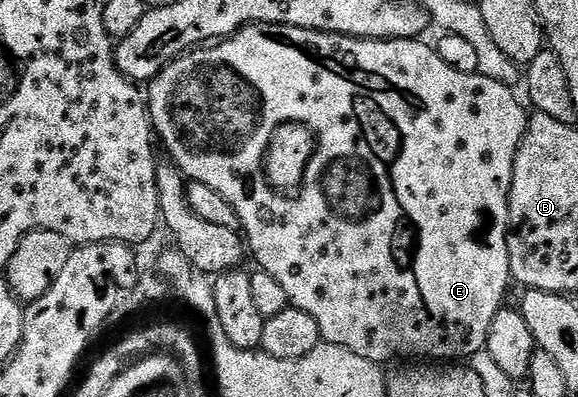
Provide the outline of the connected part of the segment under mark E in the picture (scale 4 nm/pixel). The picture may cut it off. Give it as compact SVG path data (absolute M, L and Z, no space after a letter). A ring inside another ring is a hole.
M250 24L243 26L242 29L238 29L231 37L224 37L216 40L214 43L196 47L180 55L176 61L170 61L149 82L145 89L147 110L151 112L151 127L154 136L158 138L161 145L161 140L163 140L163 145L167 148L168 155L171 156L168 158L179 166L179 172L183 174L184 178L205 183L205 187L213 187L213 191L217 191L217 195L221 195L221 199L227 200L229 207L233 207L233 211L237 211L239 229L245 234L245 245L249 250L250 256L251 253L255 256L255 261L259 264L256 266L262 272L273 275L273 279L277 279L277 283L281 283L281 288L285 290L290 308L300 309L301 311L306 311L309 315L313 315L313 320L317 322L317 327L321 331L323 341L326 344L345 347L345 351L353 351L353 355L361 355L361 359L369 359L376 363L391 361L395 356L411 357L407 359L430 359L435 363L451 363L456 359L470 359L475 352L481 352L485 349L487 336L489 335L489 326L493 323L493 315L497 315L497 311L504 308L505 301L503 301L503 296L507 293L507 284L510 286L513 281L511 268L509 267L509 243L507 242L507 230L511 228L509 223L509 191L513 183L513 163L517 159L517 151L521 147L521 139L527 130L528 110L525 108L522 100L519 102L515 98L516 90L512 86L502 85L493 79L482 77L480 73L453 71L453 67L449 67L449 63L445 63L445 59L441 59L439 52L432 46L430 49L425 42L426 40L423 39L374 41L368 37L350 37L340 33L326 33L316 29L302 29L301 27L289 27L288 25ZM284 124L305 125L314 134L314 153L308 161L307 169L304 171L303 182L294 194L295 198L291 198L293 197L291 195L284 195L278 189L275 189L267 180L267 173L264 169L264 161L267 157L270 141L273 139L274 133Z

